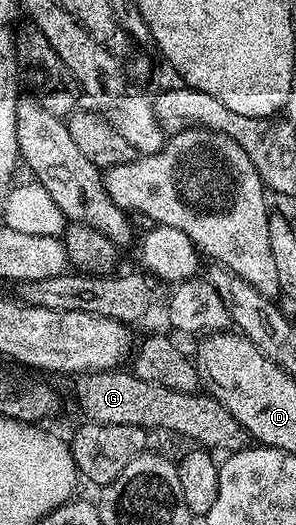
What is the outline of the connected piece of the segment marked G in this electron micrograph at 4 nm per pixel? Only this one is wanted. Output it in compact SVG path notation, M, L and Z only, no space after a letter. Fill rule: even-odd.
M119 368L116 370L96 370L77 375L73 379L74 398L78 401L80 409L86 413L85 417L91 422L100 424L124 424L125 426L141 426L147 432L153 430L175 430L178 434L183 434L186 438L198 438L197 445L202 448L213 448L222 450L221 452L233 452L235 450L245 450L251 445L252 439L248 431L239 424L232 416L228 408L222 406L217 397L210 398L203 392L185 394L176 392L167 386L152 384L148 380L140 380L129 369Z

